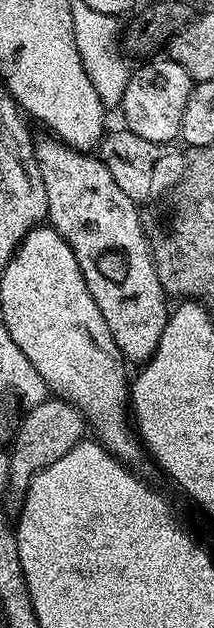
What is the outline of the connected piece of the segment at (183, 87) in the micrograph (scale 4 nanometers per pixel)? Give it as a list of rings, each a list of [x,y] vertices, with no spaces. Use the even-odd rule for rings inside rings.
[[[169,56],[162,58],[155,57],[153,60],[146,60],[142,67],[131,76],[122,90],[122,118],[125,129],[131,130],[136,136],[144,136],[144,140],[152,140],[163,144],[173,143],[180,135],[180,120],[184,116],[184,104],[188,104],[192,80],[188,72],[179,62],[174,62]]]

